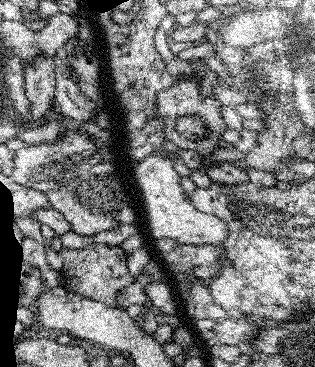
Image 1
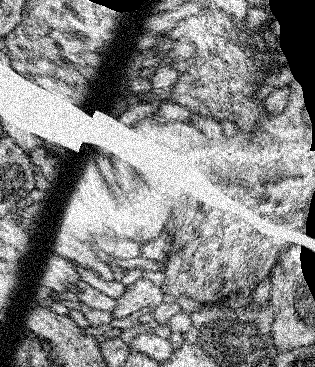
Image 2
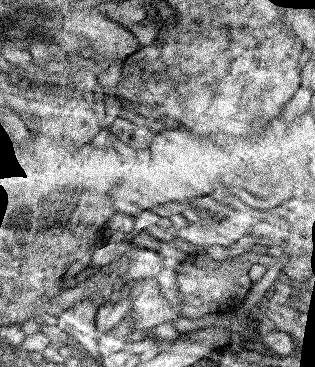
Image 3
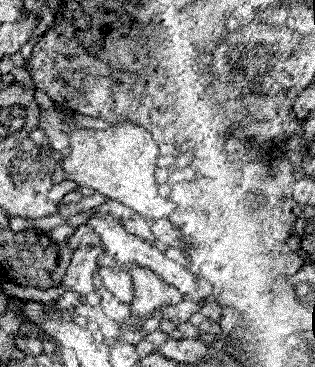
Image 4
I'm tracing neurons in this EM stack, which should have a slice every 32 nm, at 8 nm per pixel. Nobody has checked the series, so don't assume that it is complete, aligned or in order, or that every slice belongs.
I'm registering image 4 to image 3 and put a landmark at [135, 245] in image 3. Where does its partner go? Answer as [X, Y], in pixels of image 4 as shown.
[99, 219]

